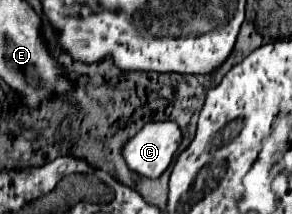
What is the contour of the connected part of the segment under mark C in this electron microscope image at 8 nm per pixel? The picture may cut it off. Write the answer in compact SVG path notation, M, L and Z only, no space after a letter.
M149 121L131 137L121 155L127 167L147 179L157 179L171 163L181 143L181 129L173 121Z

